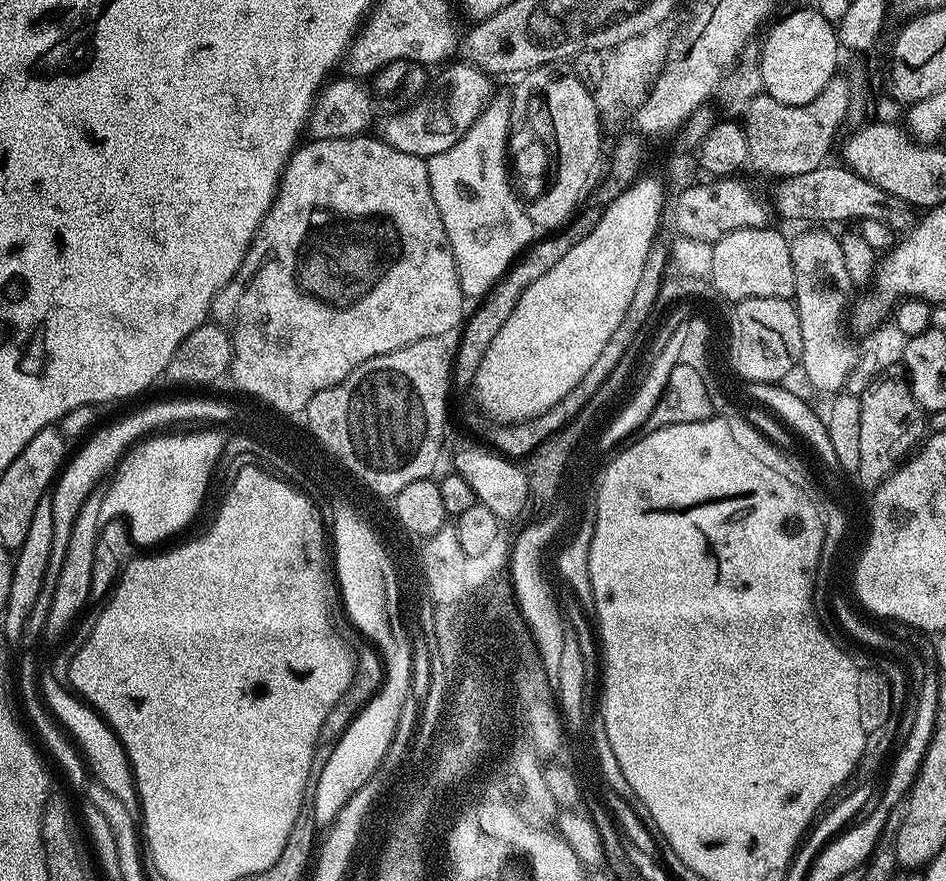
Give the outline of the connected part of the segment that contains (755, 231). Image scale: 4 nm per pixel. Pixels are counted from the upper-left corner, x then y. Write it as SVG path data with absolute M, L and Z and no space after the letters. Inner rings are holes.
M773 226L743 228L726 234L712 244L710 284L725 301L739 302L755 295L792 300L796 294L794 262L789 237Z

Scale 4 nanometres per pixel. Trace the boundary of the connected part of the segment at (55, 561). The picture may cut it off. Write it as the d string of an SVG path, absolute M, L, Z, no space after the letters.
M164 402L152 404L149 408L134 413L133 416L124 416L121 420L114 421L109 428L97 427L79 445L81 448L77 450L76 457L74 457L74 452L71 459L65 463L60 475L56 477L54 487L50 492L53 500L53 546L50 547L50 558L46 564L41 590L38 598L35 599L32 613L28 616L27 627L29 629L43 629L46 618L50 614L50 606L54 602L54 590L58 586L58 578L62 574L62 562L66 562L66 546L70 546L70 530L74 530L74 518L78 518L78 510L82 510L82 502L86 502L86 498L90 498L90 494L96 488L101 487L102 481L115 469L125 452L133 444L141 438L147 437L153 430L160 430L160 420L168 420L168 407Z

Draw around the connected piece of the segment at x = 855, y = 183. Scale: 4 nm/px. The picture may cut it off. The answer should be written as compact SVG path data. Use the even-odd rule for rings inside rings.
M825 162L807 174L785 176L776 192L776 202L782 215L788 220L821 220L821 225L832 226L835 220L873 220L882 222L893 233L904 234L913 227L914 209L912 205L878 190L866 178L854 174L847 166ZM913 215L913 216L912 216Z

